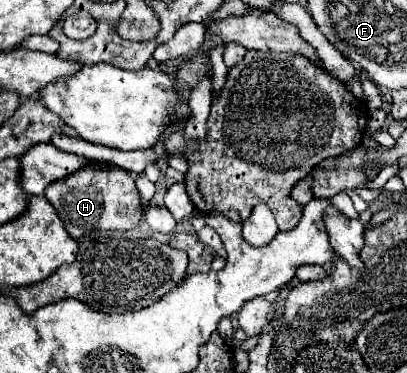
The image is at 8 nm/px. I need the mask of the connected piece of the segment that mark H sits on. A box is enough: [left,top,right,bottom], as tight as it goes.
[44,163,144,239]

